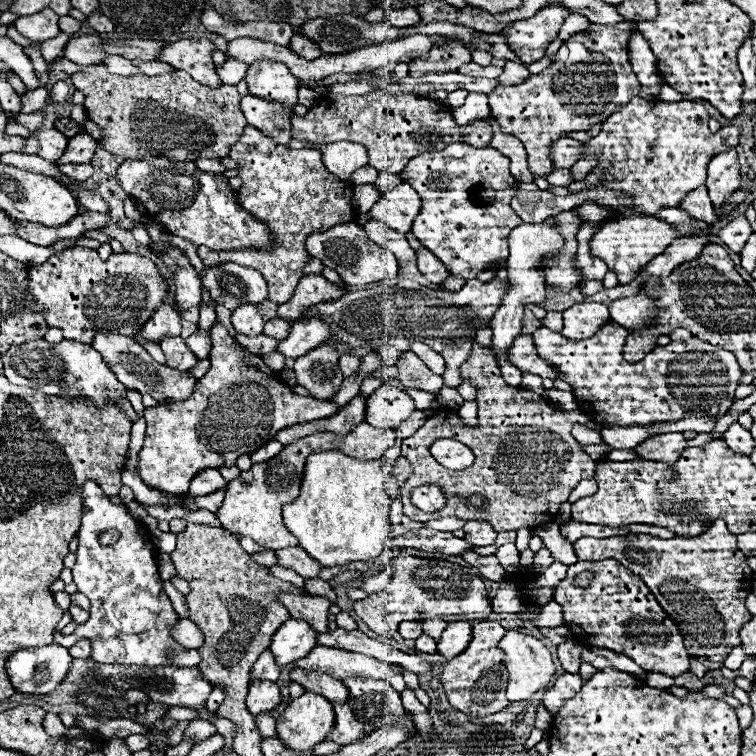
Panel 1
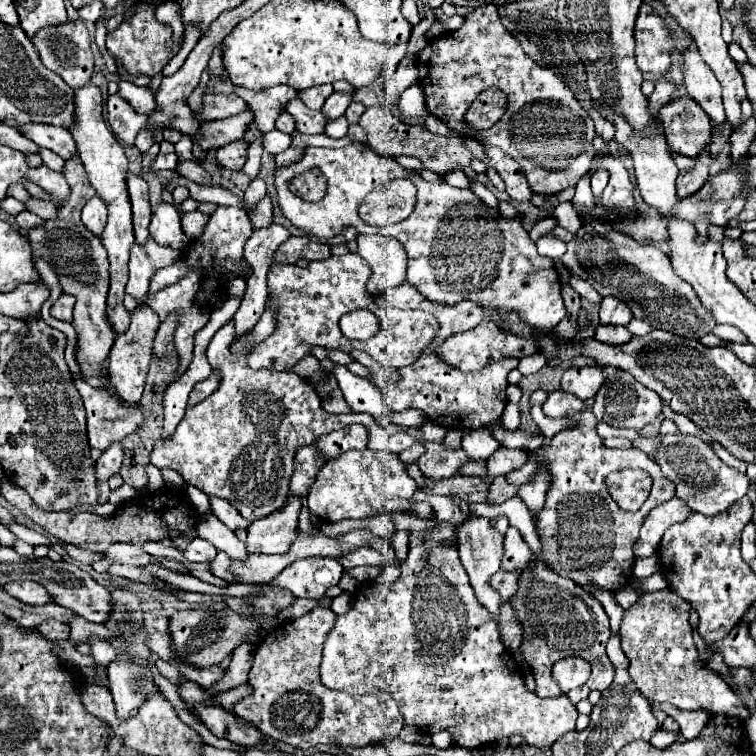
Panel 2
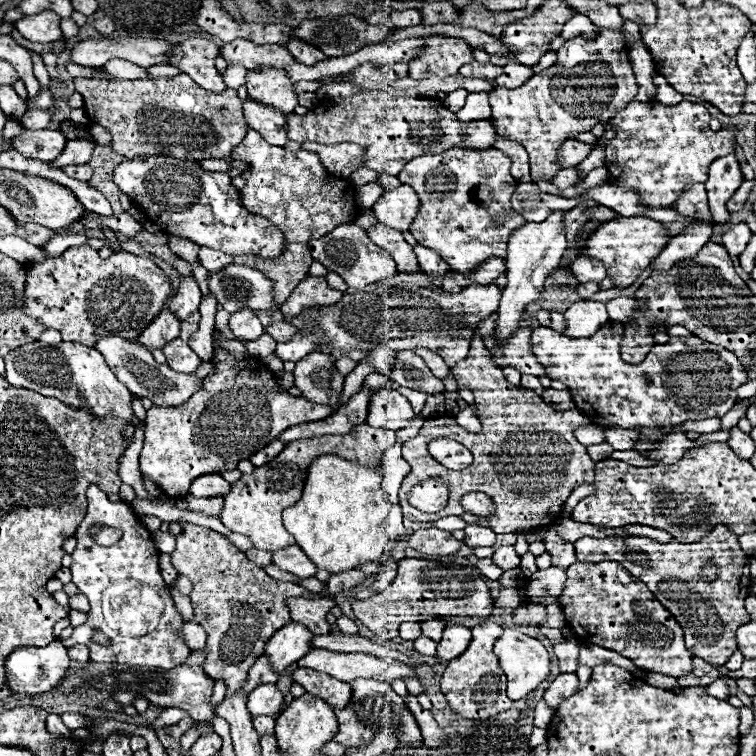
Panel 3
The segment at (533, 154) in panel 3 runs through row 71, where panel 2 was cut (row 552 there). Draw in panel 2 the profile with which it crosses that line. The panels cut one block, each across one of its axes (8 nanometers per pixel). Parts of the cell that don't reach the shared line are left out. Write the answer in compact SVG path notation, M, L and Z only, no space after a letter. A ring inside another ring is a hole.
M590 408L584 412L572 412L572 418L578 426L558 432L548 446L528 454L522 468L506 474L508 482L520 487L539 470L541 465L548 468L552 480L546 494L544 510L538 516L538 536L542 540L542 560L554 572L564 578L574 580L582 588L596 584L604 590L616 592L628 584L632 578L634 554L632 546L638 538L644 516L658 504L674 496L672 482L662 476L658 464L638 448L630 450L612 450L602 444L602 438L596 432L596 416ZM624 468L642 468L652 476L652 490L648 500L642 504L640 512L626 512L618 508L606 488L606 476L614 470Z

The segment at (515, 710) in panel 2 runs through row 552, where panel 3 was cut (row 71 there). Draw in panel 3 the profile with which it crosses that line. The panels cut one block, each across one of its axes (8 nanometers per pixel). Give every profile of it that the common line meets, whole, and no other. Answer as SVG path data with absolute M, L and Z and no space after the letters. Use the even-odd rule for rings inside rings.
M444 34L426 36L426 46L420 56L408 62L408 76L414 80L428 76L454 76L464 64L474 62L474 48L462 38L452 38Z

